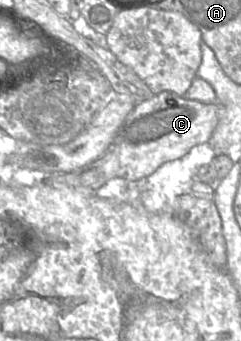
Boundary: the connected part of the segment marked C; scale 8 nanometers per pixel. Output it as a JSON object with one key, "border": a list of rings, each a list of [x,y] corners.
{"border":[[[161,92],[136,103],[128,114],[108,150],[97,158],[106,180],[121,177],[135,181],[154,173],[166,162],[179,159],[194,146],[210,140],[219,120],[218,103],[189,100],[170,92]]]}

